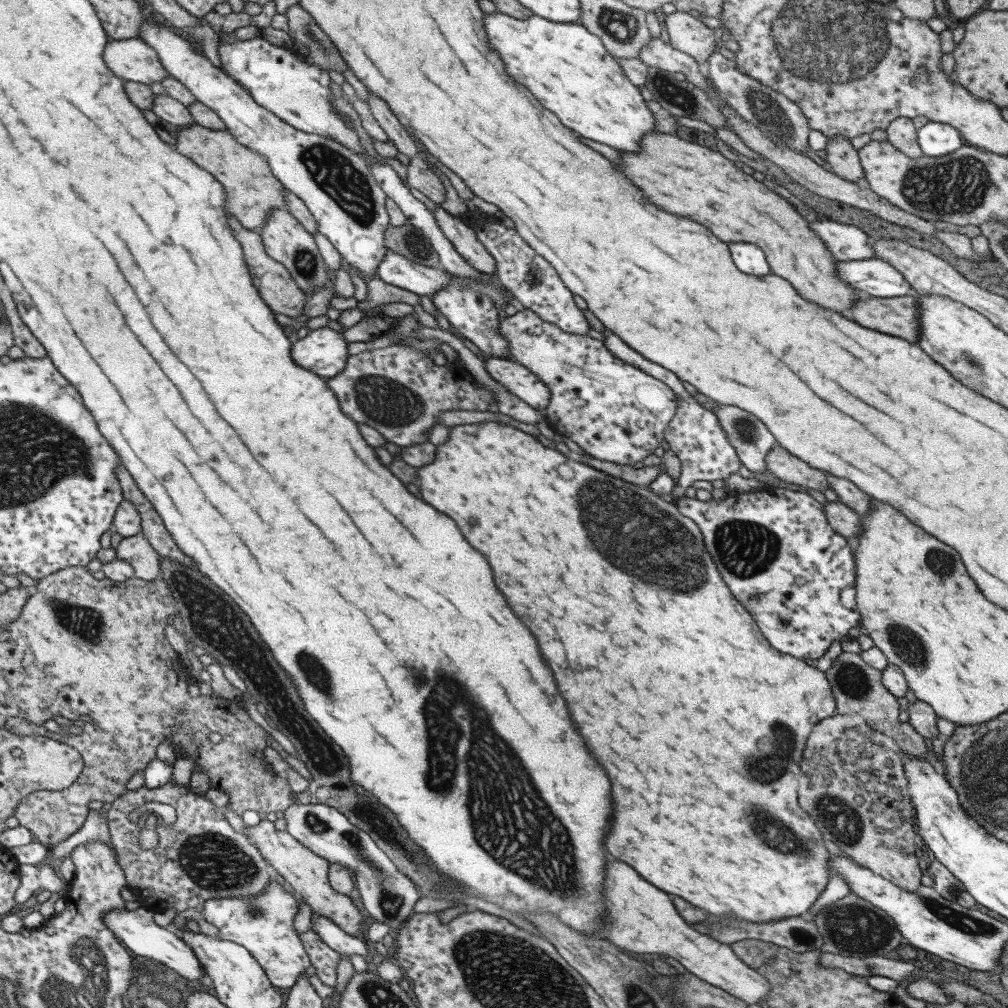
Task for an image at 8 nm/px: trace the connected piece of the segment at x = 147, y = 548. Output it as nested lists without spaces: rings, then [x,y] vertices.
[[[141,532],[122,537],[115,546],[115,559],[125,560],[133,568],[133,577],[143,581],[159,578],[159,556]]]

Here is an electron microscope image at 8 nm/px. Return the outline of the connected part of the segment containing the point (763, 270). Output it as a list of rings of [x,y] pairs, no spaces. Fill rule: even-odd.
[[[727,243],[731,260],[739,272],[753,276],[770,273],[763,251],[756,245],[746,243]]]

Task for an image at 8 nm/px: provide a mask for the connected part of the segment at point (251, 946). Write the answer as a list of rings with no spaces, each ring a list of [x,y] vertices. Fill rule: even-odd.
[[[274,877],[269,878],[267,888],[257,894],[257,896],[239,896],[239,898],[214,898],[205,900],[202,908],[202,914],[207,923],[213,925],[219,930],[218,936],[225,941],[232,941],[245,948],[249,955],[257,962],[257,965],[266,974],[270,984],[280,991],[288,990],[293,984],[296,984],[297,978],[308,968],[309,962],[298,940],[296,931],[293,927],[293,919],[298,911],[299,903],[303,902],[295,893],[290,894],[278,884]]]

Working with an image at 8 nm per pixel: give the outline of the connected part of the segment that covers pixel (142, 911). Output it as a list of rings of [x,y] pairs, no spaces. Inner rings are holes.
[[[141,906],[133,911],[127,909],[109,910],[103,914],[101,921],[107,929],[112,930],[120,943],[135,955],[149,958],[155,961],[155,964],[167,967],[187,980],[199,980],[205,976],[205,971],[195,957],[192,948],[176,936],[173,928],[161,928],[161,926],[154,924],[153,912]]]

